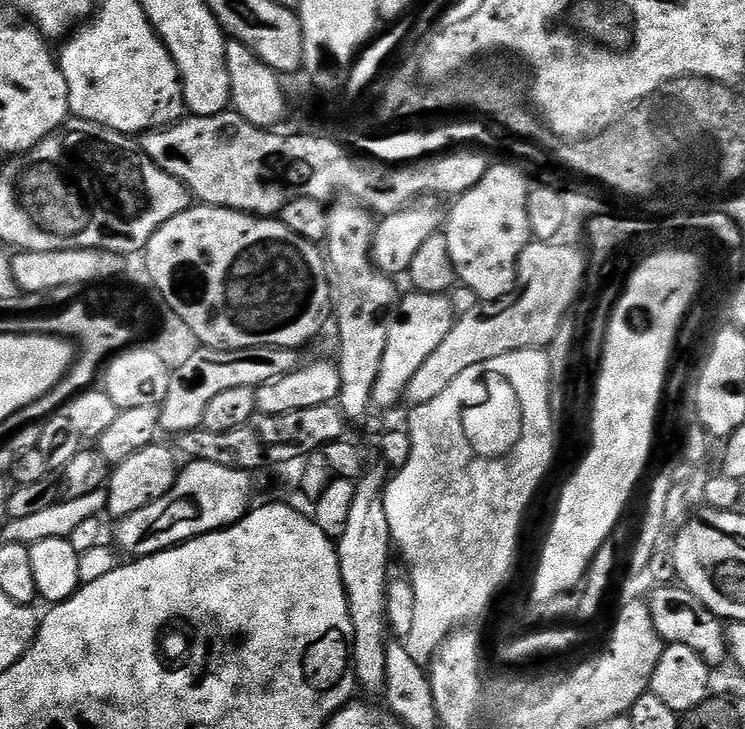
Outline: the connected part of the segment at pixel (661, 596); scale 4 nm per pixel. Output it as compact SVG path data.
M656 586L646 600L654 630L658 630L665 645L681 644L690 646L709 666L716 666L729 659L728 637L725 621L710 611L705 604L698 602L694 594L683 586Z

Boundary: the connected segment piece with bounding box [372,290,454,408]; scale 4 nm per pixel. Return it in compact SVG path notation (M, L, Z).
M409 291L409 296L401 295L388 321L386 348L382 351L381 369L374 382L372 403L376 408L392 408L399 400L405 399L410 378L418 374L422 362L438 350L438 345L450 334L454 323L452 304L444 294Z

